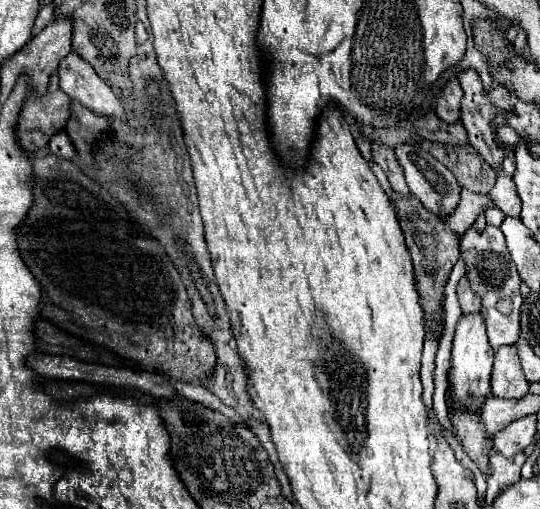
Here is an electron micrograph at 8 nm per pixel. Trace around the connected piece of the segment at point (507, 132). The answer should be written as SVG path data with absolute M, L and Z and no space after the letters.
M498 126L496 133L498 138L508 146L516 146L520 142L520 135L508 126Z

